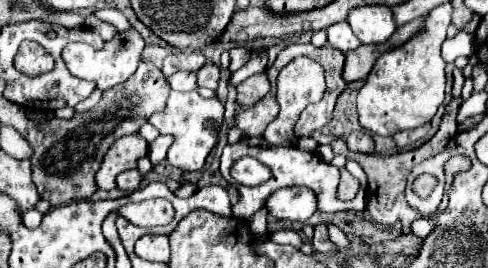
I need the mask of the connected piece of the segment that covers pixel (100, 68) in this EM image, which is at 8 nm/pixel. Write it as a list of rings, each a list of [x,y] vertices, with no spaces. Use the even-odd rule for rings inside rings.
[[[131,27],[125,33],[117,33],[99,51],[97,49],[91,49],[91,45],[85,45],[85,43],[69,43],[63,49],[63,59],[65,59],[67,69],[71,71],[71,75],[81,77],[81,79],[95,81],[97,83],[97,89],[105,91],[105,89],[111,89],[115,85],[127,81],[135,73],[135,69],[139,65],[139,59],[141,59],[143,45],[145,45],[145,41],[143,41],[141,33],[135,27]]]

